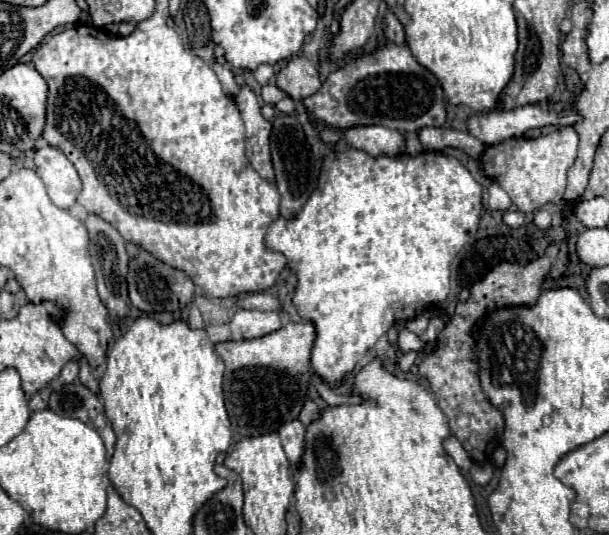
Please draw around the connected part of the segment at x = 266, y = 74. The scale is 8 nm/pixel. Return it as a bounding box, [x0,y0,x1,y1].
[254,65,274,85]

